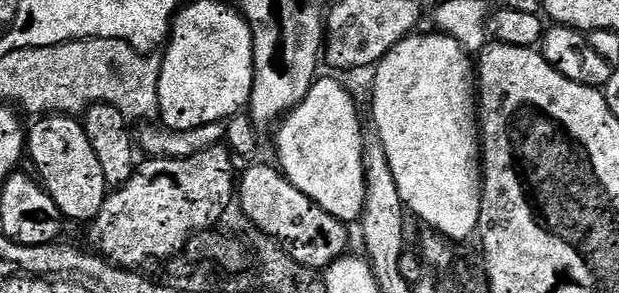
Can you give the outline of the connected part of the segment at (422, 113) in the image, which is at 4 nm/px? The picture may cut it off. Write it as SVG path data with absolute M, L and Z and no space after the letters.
M413 33L397 45L378 63L374 75L374 121L378 125L377 140L388 153L388 163L392 165L392 175L396 177L396 189L400 189L403 208L415 220L421 221L427 228L439 231L450 241L466 239L477 232L482 208L482 152L480 150L480 116L478 113L478 96L476 94L476 67L472 62L471 52L465 51L450 35L433 33L434 35L420 35Z

